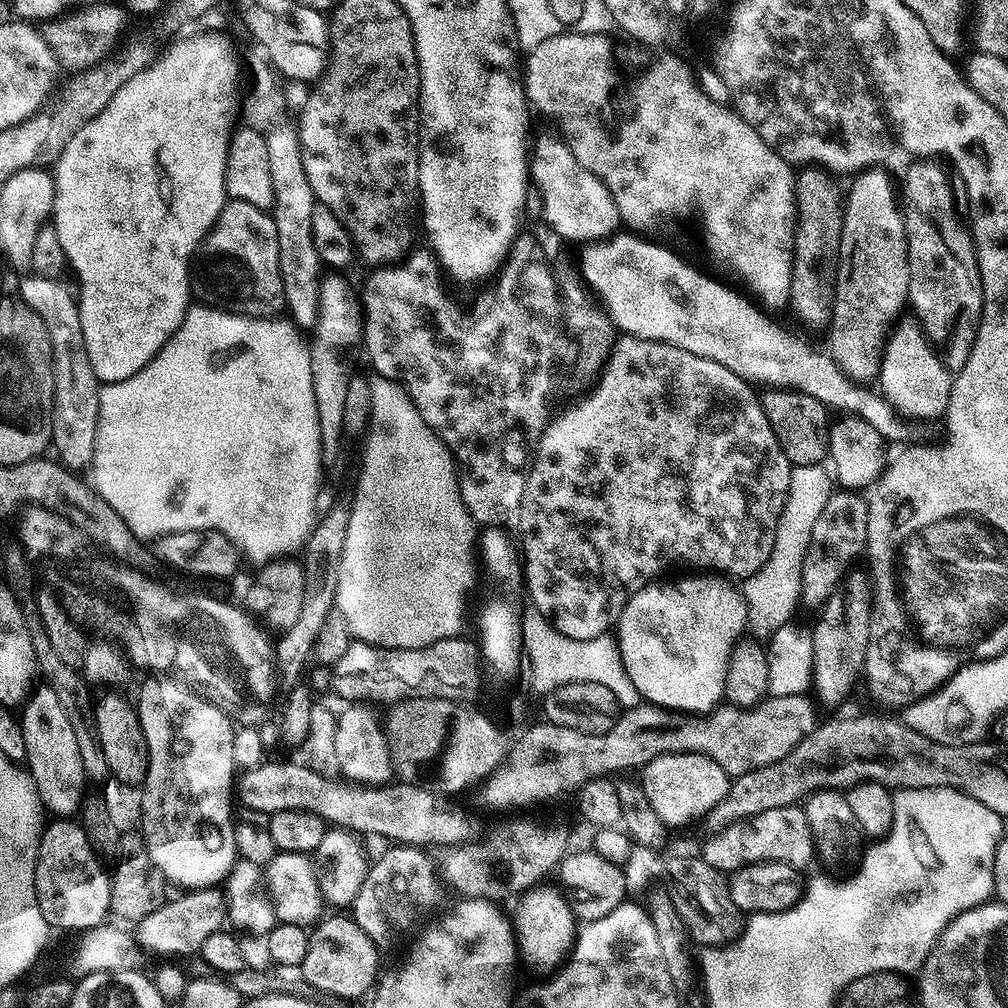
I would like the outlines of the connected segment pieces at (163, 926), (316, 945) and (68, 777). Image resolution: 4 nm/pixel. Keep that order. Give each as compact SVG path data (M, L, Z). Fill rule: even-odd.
M219 887L197 888L176 894L173 898L165 899L154 914L146 914L146 918L135 921L134 940L141 944L148 952L153 952L160 958L174 958L170 956L188 956L199 953L202 942L210 938L210 934L221 931L226 922L226 905L224 893Z
M332 914L327 919L321 919L310 931L301 966L304 972L304 978L310 983L321 995L330 994L338 998L356 998L365 994L375 985L378 970L378 950L377 943L370 939L366 933L362 932L356 921L344 914Z
M47 686L33 687L30 695L23 701L24 713L18 716L22 737L26 744L26 768L32 777L32 783L36 792L40 795L41 805L45 809L53 808L55 815L60 818L68 818L79 809L84 796L82 782L85 781L82 758L78 754L78 738L74 738L74 726L54 690Z

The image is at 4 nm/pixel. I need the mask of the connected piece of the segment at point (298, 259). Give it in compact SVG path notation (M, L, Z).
M261 58L252 64L252 85L248 88L248 97L244 100L244 116L247 127L257 128L264 135L266 154L270 160L270 182L274 188L270 215L278 230L278 262L282 270L282 286L284 287L284 303L287 315L297 329L315 329L316 320L320 317L320 284L322 281L322 261L314 246L314 230L310 220L314 218L314 210L318 201L314 190L310 190L310 182L306 178L306 170L302 166L302 150L300 149L300 133L297 125L288 117L284 109L284 92L280 89L281 81L267 59Z

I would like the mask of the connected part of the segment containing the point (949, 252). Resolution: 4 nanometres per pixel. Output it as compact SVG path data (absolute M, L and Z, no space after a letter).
M920 158L904 172L902 215L910 266L907 303L948 371L955 374L970 358L982 318L984 295L969 225L962 216L960 221L952 184L936 164L939 163L935 159Z

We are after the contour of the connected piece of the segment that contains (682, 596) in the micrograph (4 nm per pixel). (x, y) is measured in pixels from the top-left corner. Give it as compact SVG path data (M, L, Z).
M688 574L685 580L676 580L673 584L660 583L664 582L653 582L647 584L642 590L638 590L638 594L629 598L626 606L621 610L620 618L614 625L614 639L620 649L620 662L641 701L663 710L671 710L676 714L711 713L725 699L724 687L728 682L728 667L732 663L732 654L736 651L748 627L748 611L744 593L737 585L736 588L732 585L735 583L731 579L720 574Z

